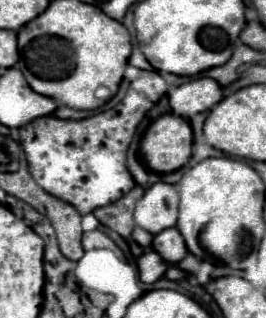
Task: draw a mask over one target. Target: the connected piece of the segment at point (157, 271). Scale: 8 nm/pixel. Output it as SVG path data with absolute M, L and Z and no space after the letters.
M146 251L144 255L140 255L136 263L138 263L142 283L158 281L168 269L168 265L162 261L162 257L158 257L158 253L154 253L154 251Z

